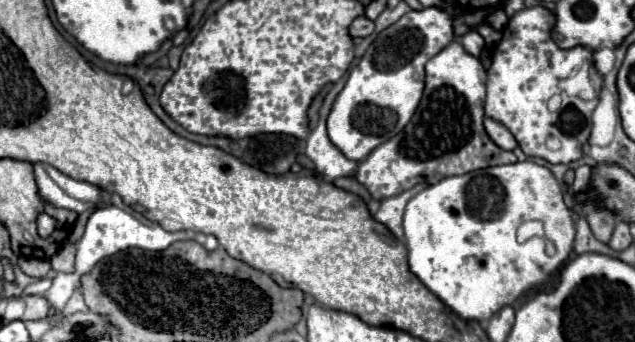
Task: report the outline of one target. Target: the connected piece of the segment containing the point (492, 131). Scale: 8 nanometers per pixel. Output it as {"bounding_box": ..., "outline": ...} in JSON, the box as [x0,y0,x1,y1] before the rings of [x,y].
{"bounding_box":[484,118,516,150],"outline":[[[484,118],[484,128],[488,132],[488,136],[504,150],[514,150],[516,148],[516,140],[514,136],[508,132],[508,128],[504,124],[500,124],[498,120],[492,118]]]}

